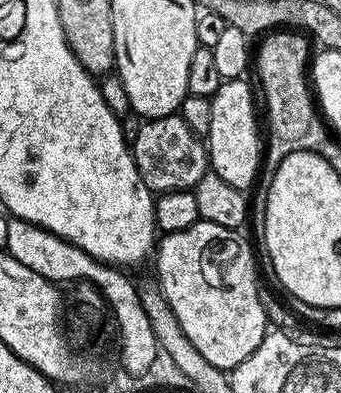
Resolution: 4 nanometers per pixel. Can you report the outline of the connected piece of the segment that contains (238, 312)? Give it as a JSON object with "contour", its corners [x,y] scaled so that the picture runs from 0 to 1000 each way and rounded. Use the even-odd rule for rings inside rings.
{"contour":[[[587,557],[543,585],[487,593],[449,641],[455,692],[466,700],[460,728],[478,740],[507,799],[519,799],[519,819],[531,819],[531,840],[543,840],[543,860],[566,870],[566,891],[578,891],[601,921],[657,941],[718,921],[718,911],[765,880],[789,842],[789,817],[760,756],[765,723],[748,695],[748,651],[701,598],[692,583]]]}

